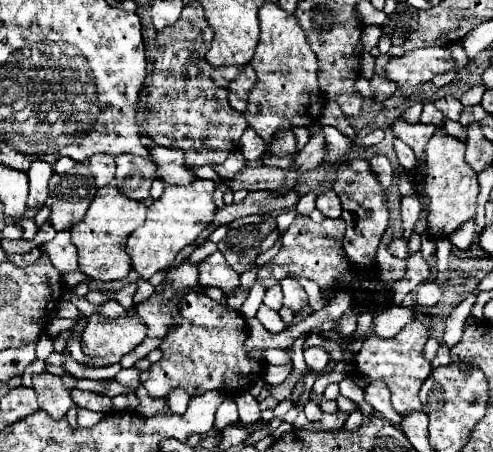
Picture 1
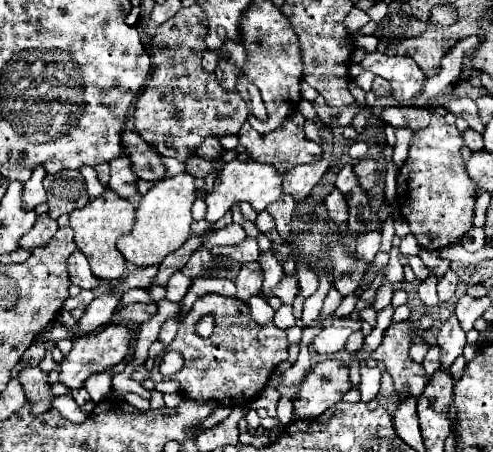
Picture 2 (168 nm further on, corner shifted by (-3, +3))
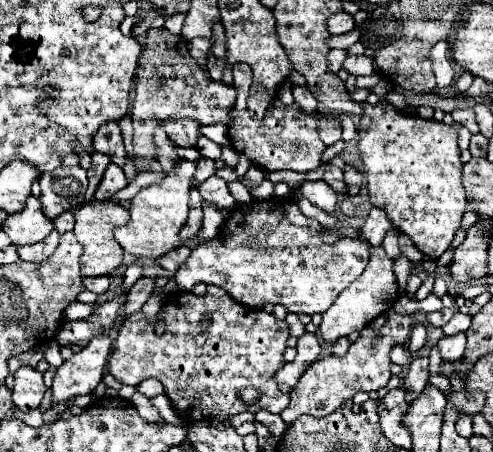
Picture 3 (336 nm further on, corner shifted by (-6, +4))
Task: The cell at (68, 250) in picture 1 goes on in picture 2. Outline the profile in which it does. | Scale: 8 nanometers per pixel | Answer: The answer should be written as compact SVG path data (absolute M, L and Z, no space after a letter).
M79 250L73 252L73 256L69 256L69 262L67 262L67 272L71 276L71 282L77 284L79 288L97 288L99 280L93 276L91 268L89 268L89 262L85 260L85 254L81 254Z

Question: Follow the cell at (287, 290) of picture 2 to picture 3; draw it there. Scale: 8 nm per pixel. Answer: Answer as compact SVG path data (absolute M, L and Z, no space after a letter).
M272 195L264 201L236 205L230 209L230 215L220 227L220 235L192 249L192 255L180 265L180 271L176 271L174 279L180 291L192 291L196 283L212 283L224 287L236 301L252 309L260 309L264 303L282 303L290 313L314 315L322 309L326 311L332 305L332 301L352 283L352 279L358 279L362 275L364 267L368 265L370 249L368 241L364 243L354 239L340 239L334 245L324 245L320 241L318 231L320 223L306 217L292 197Z

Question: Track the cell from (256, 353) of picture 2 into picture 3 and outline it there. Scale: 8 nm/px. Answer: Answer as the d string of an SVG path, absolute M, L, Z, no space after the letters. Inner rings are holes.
M208 285L206 293L200 297L188 291L174 291L164 297L162 309L162 321L166 323L162 335L150 329L150 321L142 311L132 313L120 325L108 361L108 373L122 385L138 385L148 377L160 379L166 397L186 425L210 419L226 421L242 411L256 413L266 409L270 413L280 413L288 407L290 395L280 393L274 381L276 371L284 365L282 355L288 339L286 321L276 321L262 309L244 307L216 285ZM204 315L210 317L208 331L200 329ZM248 385L260 391L260 399L244 407L236 395Z

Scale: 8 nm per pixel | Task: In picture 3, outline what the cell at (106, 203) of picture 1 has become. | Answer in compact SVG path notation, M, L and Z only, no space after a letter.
M90 201L76 209L76 223L74 223L74 235L78 243L84 247L84 253L80 257L80 275L82 277L98 277L98 275L110 275L114 269L122 265L122 247L116 243L112 231L124 223L128 223L130 215L128 209L114 203L114 201Z

